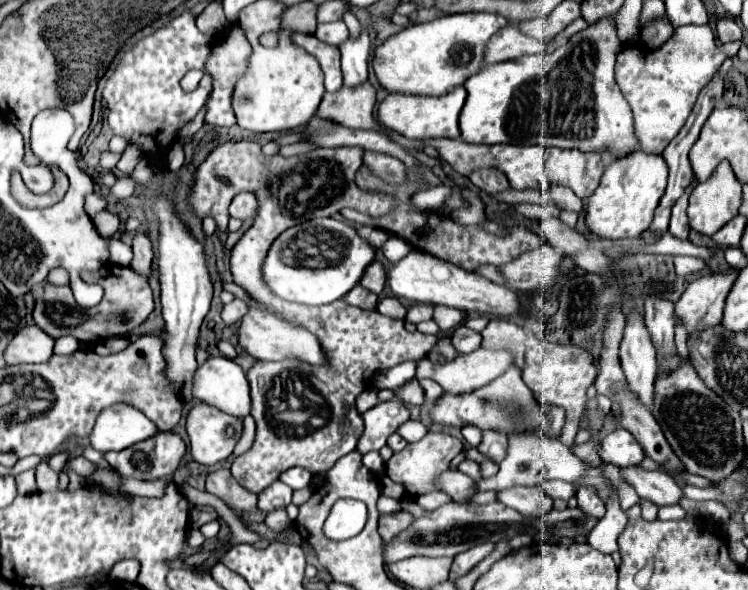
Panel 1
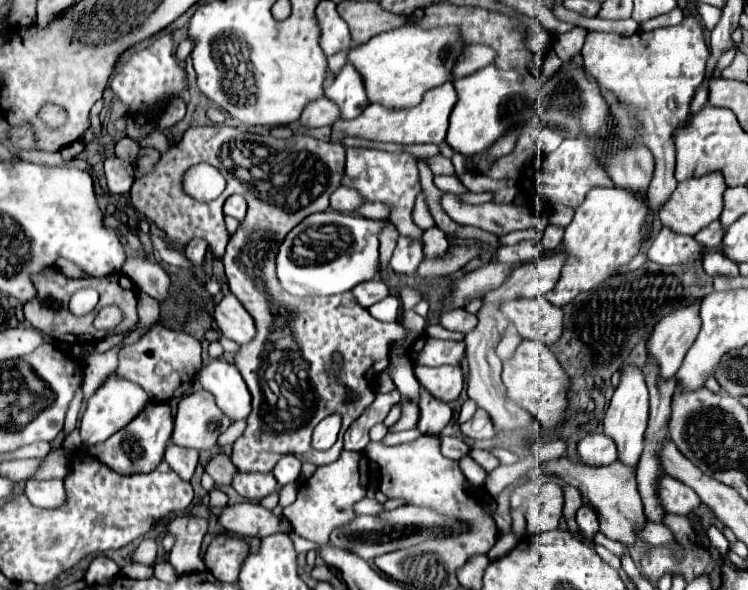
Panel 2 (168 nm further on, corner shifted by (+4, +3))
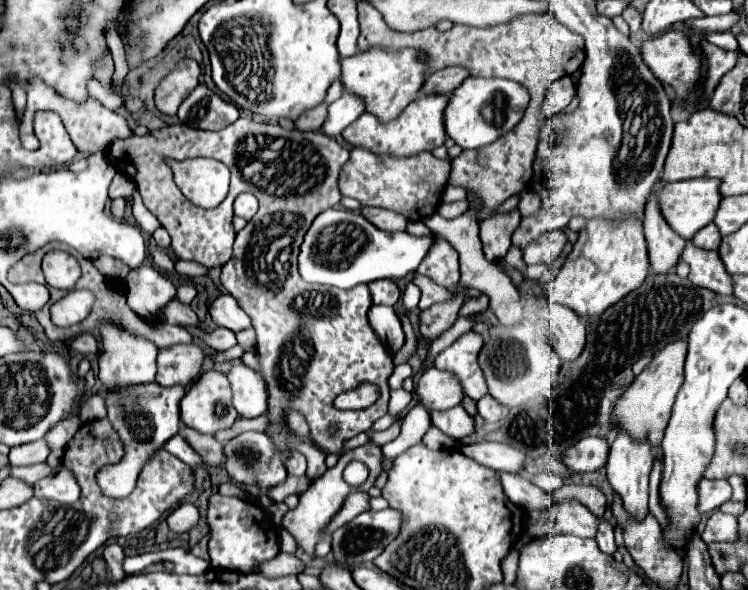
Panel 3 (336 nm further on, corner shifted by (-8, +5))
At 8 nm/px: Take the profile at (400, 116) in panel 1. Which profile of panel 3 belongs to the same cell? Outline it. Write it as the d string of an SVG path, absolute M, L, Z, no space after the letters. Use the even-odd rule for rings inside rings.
M426 94L416 98L398 118L390 122L380 122L374 118L374 114L364 112L352 126L348 126L342 132L342 138L350 146L362 146L368 150L374 150L376 154L392 154L392 156L412 156L420 152L430 152L446 142L446 126L444 126L444 110L450 102L450 96L446 94Z

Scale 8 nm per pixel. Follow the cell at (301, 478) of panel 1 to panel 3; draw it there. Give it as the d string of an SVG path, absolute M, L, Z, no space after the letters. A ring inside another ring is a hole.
M300 452L288 454L284 458L284 466L286 466L286 470L288 470L290 476L302 476L306 472L306 458Z

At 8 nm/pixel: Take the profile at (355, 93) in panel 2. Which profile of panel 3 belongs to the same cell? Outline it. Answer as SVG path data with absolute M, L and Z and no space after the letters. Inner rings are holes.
M344 92L336 102L328 106L328 118L322 130L328 136L338 136L346 126L350 126L364 112L366 112L364 100L352 92Z

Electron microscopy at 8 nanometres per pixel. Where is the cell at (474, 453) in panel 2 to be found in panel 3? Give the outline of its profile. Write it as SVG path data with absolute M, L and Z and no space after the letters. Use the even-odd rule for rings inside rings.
M480 442L480 444L468 444L462 448L462 452L476 460L478 464L484 464L496 472L520 472L524 466L524 454L508 444L500 442Z

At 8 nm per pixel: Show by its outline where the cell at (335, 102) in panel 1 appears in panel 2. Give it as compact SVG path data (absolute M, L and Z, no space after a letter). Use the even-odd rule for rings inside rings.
M318 98L314 102L310 102L302 116L300 116L300 124L306 128L318 128L318 126L332 126L340 116L338 116L338 108L336 104L332 104L328 98Z

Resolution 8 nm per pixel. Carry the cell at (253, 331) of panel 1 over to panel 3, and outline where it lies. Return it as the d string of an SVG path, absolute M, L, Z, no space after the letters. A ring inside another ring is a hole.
M222 294L218 296L210 308L208 308L212 322L216 326L224 326L232 332L240 332L246 328L252 328L252 320L248 318L248 314L242 310L240 304L236 304L236 298L232 298L230 294Z

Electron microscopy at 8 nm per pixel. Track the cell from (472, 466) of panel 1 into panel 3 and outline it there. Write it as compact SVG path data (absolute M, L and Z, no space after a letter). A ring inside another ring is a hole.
M500 472L500 484L504 494L508 496L510 502L514 502L516 506L522 506L524 510L544 510L552 504L550 496L540 490L538 486L530 484L524 476L520 474L508 474L508 472Z

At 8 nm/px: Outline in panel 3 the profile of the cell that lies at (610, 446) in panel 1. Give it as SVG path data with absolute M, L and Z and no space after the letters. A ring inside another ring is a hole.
M600 436L582 438L562 454L562 462L574 472L594 472L608 464L610 444Z

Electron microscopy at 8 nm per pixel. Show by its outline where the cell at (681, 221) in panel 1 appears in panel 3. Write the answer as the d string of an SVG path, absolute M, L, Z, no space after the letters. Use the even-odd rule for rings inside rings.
M686 240L680 260L690 266L688 278L692 284L714 290L716 294L732 294L732 278L724 270L724 264L720 262L720 254L716 254L716 250L700 250L698 246L692 246L692 240Z

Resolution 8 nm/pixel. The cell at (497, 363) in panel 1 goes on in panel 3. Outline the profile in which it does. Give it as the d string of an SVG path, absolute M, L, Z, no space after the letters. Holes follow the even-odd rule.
M428 368L416 388L420 402L428 410L448 410L452 406L458 406L464 398L464 392L460 390L460 380L448 372L448 370L438 370L438 368Z

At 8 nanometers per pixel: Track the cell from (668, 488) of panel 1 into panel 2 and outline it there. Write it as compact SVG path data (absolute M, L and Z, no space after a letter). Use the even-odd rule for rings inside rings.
M668 474L664 476L664 480L660 480L660 500L664 504L664 510L682 516L688 516L702 504L698 494L690 486Z

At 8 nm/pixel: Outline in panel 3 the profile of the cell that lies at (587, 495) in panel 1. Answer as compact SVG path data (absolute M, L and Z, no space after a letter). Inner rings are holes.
M598 518L600 526L598 526L598 534L596 534L596 542L600 546L600 550L604 554L612 554L616 550L616 544L614 544L614 526L606 520L606 518Z

